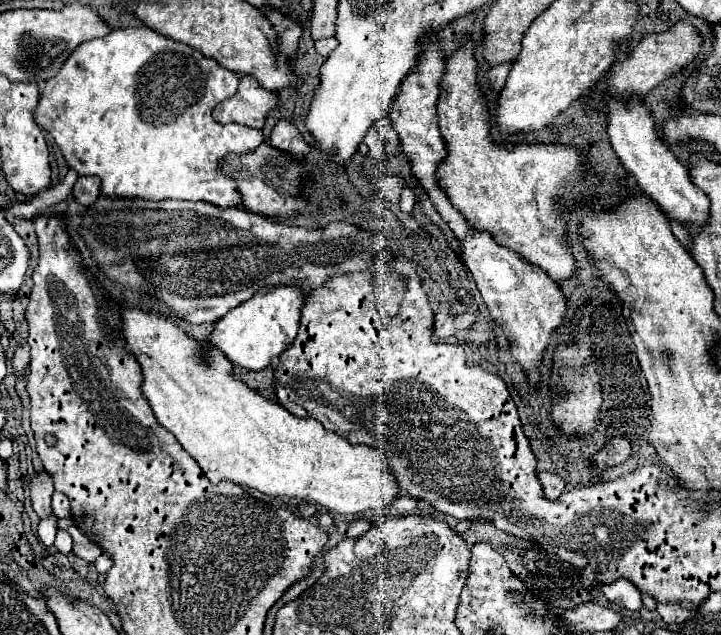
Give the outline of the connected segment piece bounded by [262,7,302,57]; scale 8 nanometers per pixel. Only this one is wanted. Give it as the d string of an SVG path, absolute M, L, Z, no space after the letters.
M264 7L262 11L266 11L266 17L270 17L270 21L274 21L274 27L278 29L278 39L280 39L282 53L292 57L298 49L298 39L302 35L302 25L298 21L294 21L292 17L286 17L284 13L280 13L274 7Z

